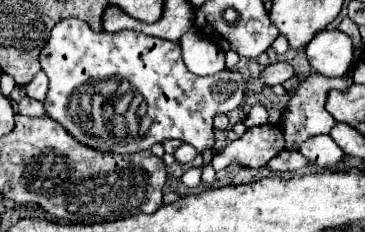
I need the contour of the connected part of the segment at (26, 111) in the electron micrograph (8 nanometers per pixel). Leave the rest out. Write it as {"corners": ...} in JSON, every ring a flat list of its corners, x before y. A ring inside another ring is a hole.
{"corners":[[26,96,20,100,18,104,18,114,22,116,30,116,30,118,38,118,38,116,44,116,44,106,42,102,38,100,28,100]]}

